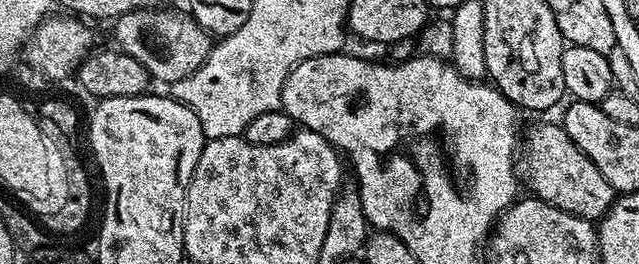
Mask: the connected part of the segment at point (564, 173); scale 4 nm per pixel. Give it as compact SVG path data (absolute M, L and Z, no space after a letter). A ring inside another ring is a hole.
M539 123L536 127L531 127L527 131L527 140L522 140L521 155L523 151L523 171L527 174L527 183L531 186L530 194L537 199L545 200L551 207L556 207L562 211L568 211L574 215L580 215L582 219L598 221L607 214L611 204L615 202L617 193L605 181L601 169L589 161L585 153L577 149L577 145L569 136L565 134L562 126L555 123Z

